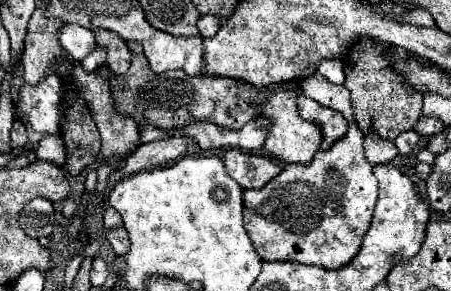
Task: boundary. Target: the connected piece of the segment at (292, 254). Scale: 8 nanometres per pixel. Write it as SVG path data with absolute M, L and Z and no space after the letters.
M313 73L301 81L301 93L319 105L339 111L349 121L349 131L331 149L319 151L311 165L287 165L265 187L243 191L243 223L255 251L265 261L277 259L341 269L359 253L371 225L377 179L371 163L363 157L363 133L355 123L347 89L331 85L325 77Z

